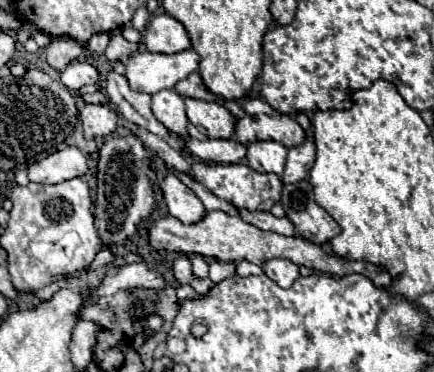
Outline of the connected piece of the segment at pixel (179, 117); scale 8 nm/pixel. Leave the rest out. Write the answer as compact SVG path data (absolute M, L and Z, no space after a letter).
M164 89L164 91L156 93L152 97L152 111L154 111L156 119L160 119L176 135L188 133L186 131L186 125L188 125L186 105L184 105L184 99L176 91Z

